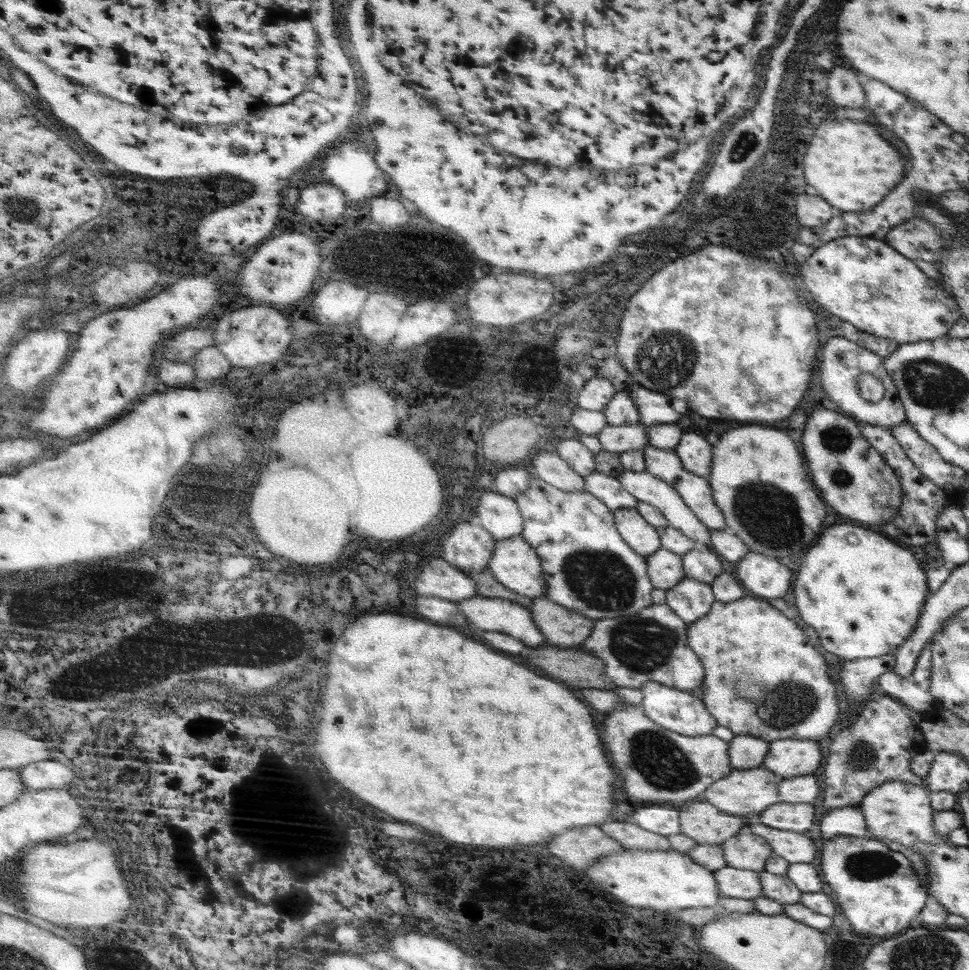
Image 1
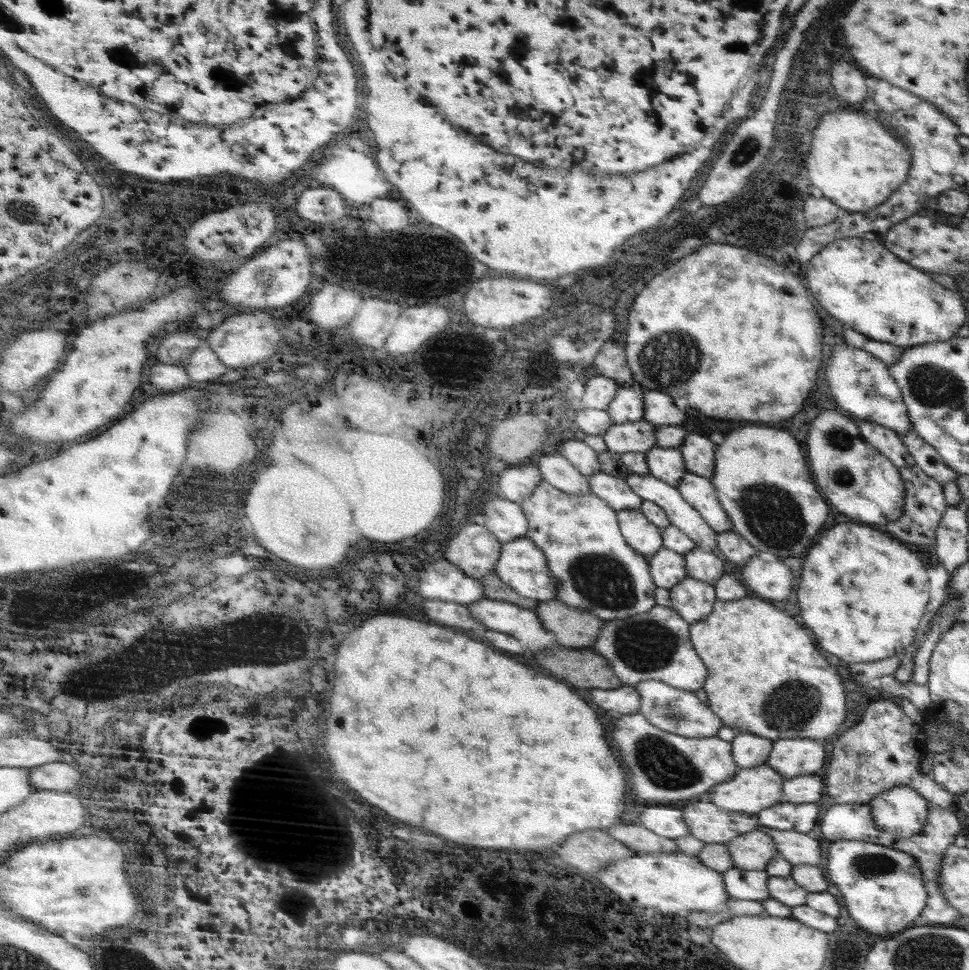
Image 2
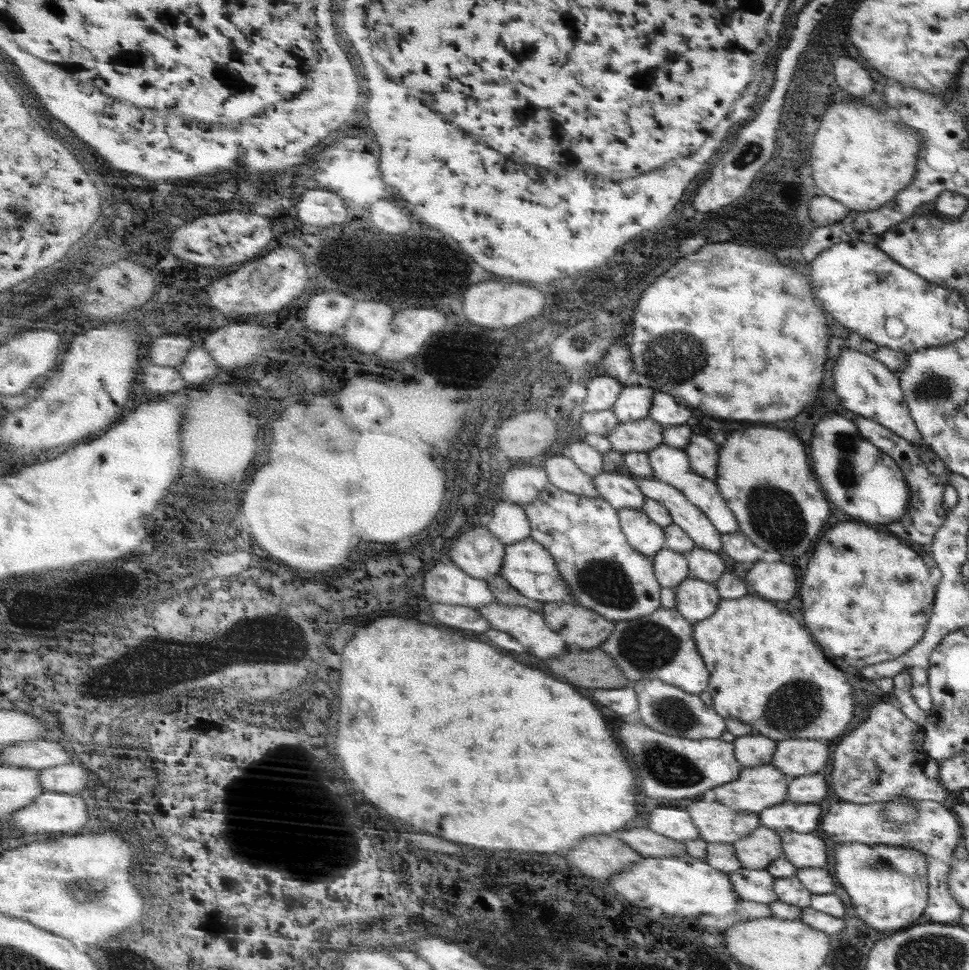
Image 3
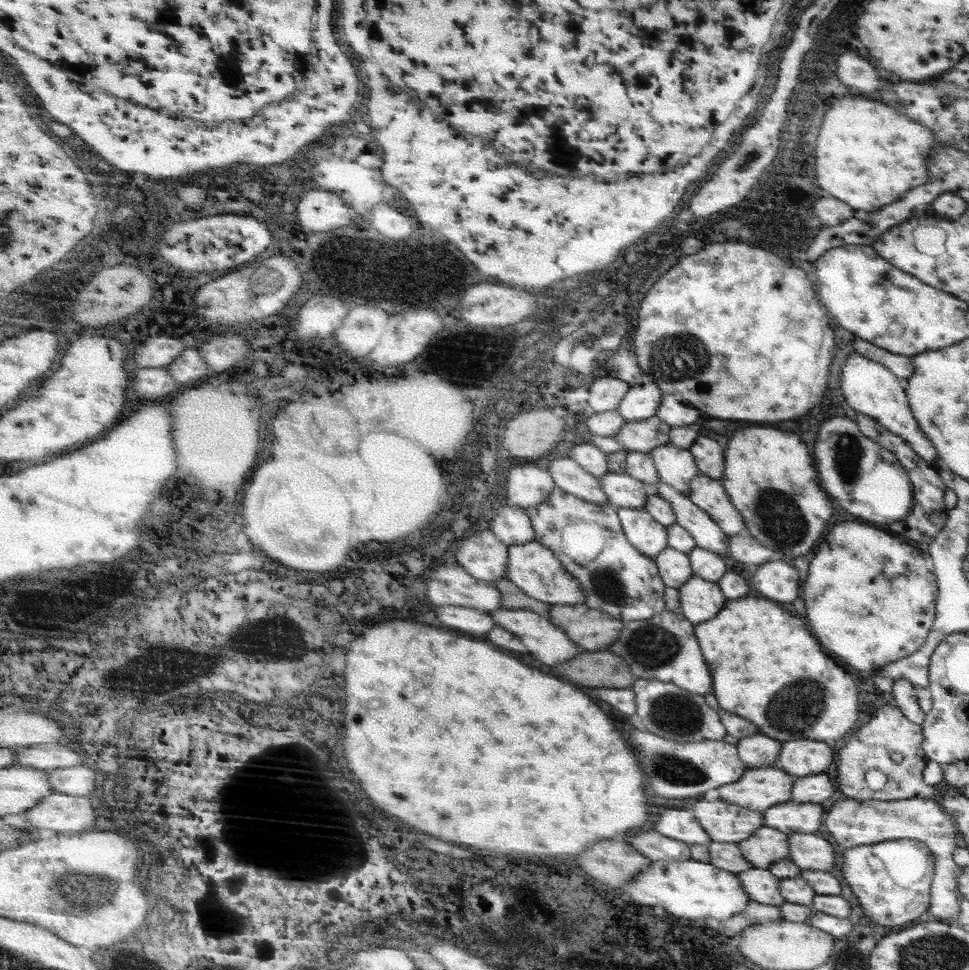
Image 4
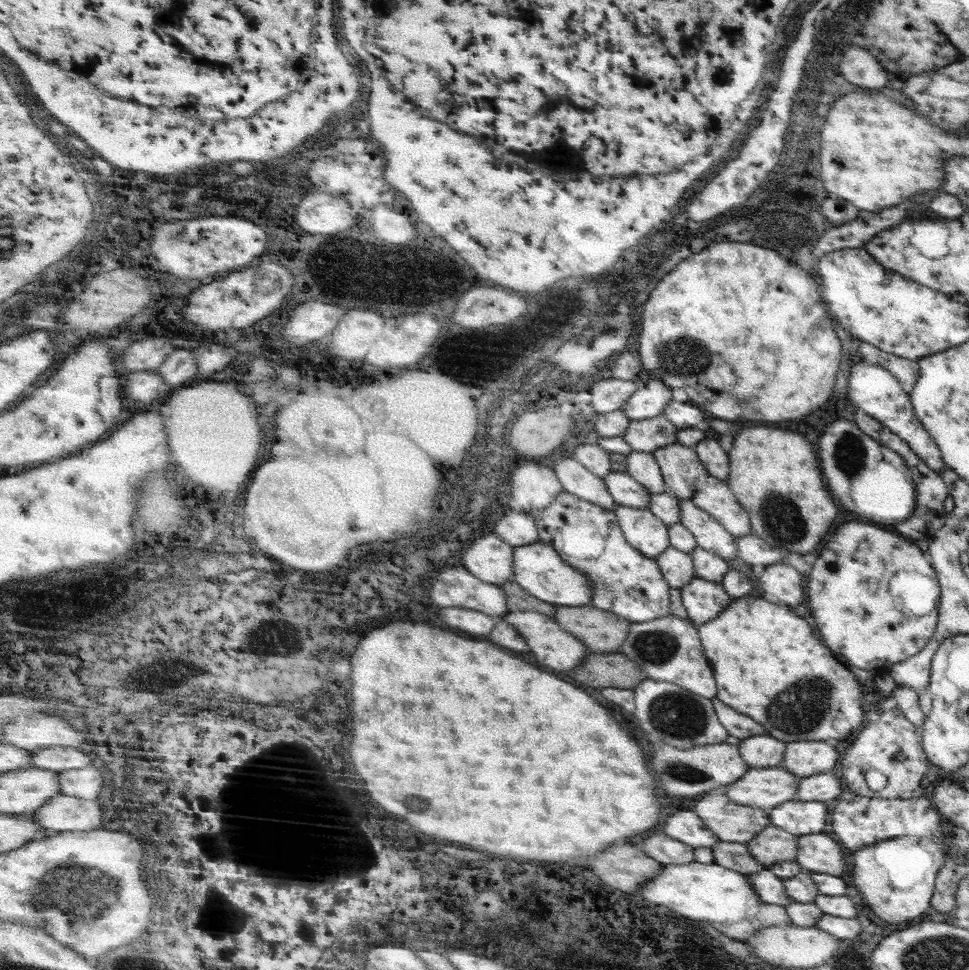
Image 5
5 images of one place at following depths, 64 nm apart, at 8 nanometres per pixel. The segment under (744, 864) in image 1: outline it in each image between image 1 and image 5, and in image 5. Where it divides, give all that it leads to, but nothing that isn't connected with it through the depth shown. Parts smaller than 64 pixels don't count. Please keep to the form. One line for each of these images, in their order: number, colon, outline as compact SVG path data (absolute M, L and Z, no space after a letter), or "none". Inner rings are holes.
2: M761 830L745 832L725 846L735 870L765 870L769 860L777 854L773 838Z
3: M759 826L749 836L733 842L733 848L741 868L747 870L765 870L773 860L783 856L779 834L765 826Z
4: M761 826L757 832L753 832L753 836L737 842L737 846L751 868L767 870L773 862L789 858L787 834L771 826Z
5: M777 826L763 828L753 840L745 842L749 854L763 866L769 868L773 864L797 860L797 836L785 832Z

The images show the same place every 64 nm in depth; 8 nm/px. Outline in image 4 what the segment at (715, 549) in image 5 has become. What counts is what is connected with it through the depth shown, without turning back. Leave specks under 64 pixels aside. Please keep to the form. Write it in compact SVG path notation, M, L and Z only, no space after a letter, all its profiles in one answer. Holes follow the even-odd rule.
M661 480L655 484L655 496L661 496L671 504L675 524L681 526L693 538L697 548L713 552L717 556L723 554L723 558L727 556L725 534L701 508L697 508L689 498L685 498L683 494L679 494L675 488L667 486Z

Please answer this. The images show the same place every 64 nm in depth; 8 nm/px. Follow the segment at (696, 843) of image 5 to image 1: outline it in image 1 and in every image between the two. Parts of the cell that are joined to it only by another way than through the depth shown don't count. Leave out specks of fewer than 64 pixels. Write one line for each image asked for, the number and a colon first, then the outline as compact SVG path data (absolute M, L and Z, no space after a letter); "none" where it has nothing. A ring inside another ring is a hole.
1: M643 806L633 812L633 822L653 834L671 836L681 834L679 826L679 812L673 808L659 808L659 806Z
2: M649 806L643 808L639 814L639 822L643 828L649 832L655 832L663 838L679 838L679 836L689 836L689 828L683 822L683 812L671 810L671 808L659 808L659 806Z
3: M655 808L655 810L651 810L651 814L647 818L647 828L665 838L677 840L677 842L699 840L699 832L697 832L695 824L689 820L691 818L689 818L687 810Z
4: M663 810L653 826L653 832L659 832L671 840L683 842L683 844L709 844L711 838L707 838L705 830L697 822L697 818L691 814L691 810Z

